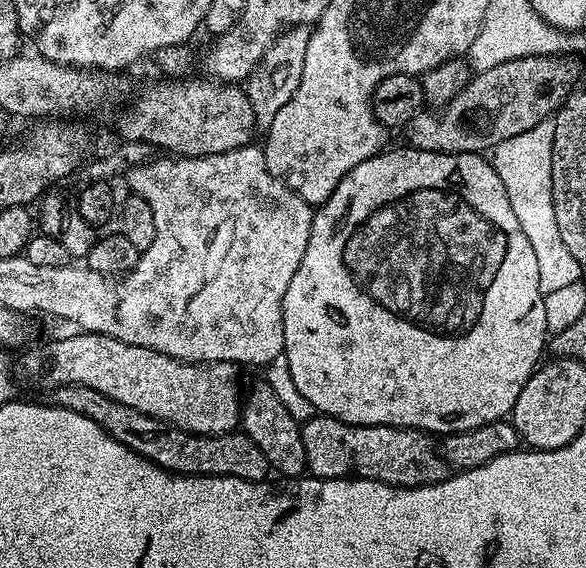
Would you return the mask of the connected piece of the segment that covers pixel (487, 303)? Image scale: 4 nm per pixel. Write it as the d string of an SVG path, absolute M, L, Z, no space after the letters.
M390 150L379 152L373 158L364 160L364 164L356 164L344 180L332 192L332 196L321 206L314 210L312 220L312 232L308 236L308 248L304 248L304 260L300 260L300 268L296 268L296 276L292 276L292 284L288 284L288 292L284 292L284 362L287 362L286 370L290 373L290 382L294 385L294 390L310 406L315 406L319 415L328 418L338 418L341 422L356 424L357 426L405 426L407 430L425 430L431 436L445 436L464 432L472 428L480 428L489 422L501 422L513 411L516 400L524 388L526 381L533 376L543 361L542 354L547 349L548 331L545 324L545 300L540 290L539 265L536 262L535 253L532 245L528 242L528 237L524 234L516 215L512 212L512 205L509 204L508 193L504 184L501 183L500 176L494 171L493 165L486 162L478 154L437 154L427 150Z

